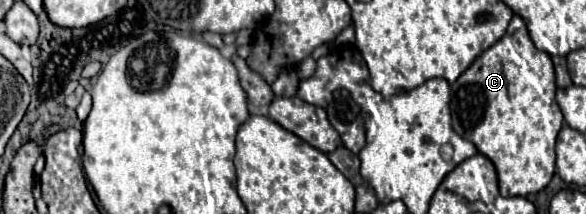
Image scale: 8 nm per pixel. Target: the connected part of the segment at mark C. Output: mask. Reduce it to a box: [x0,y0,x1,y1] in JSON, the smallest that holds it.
[450,16,564,196]

